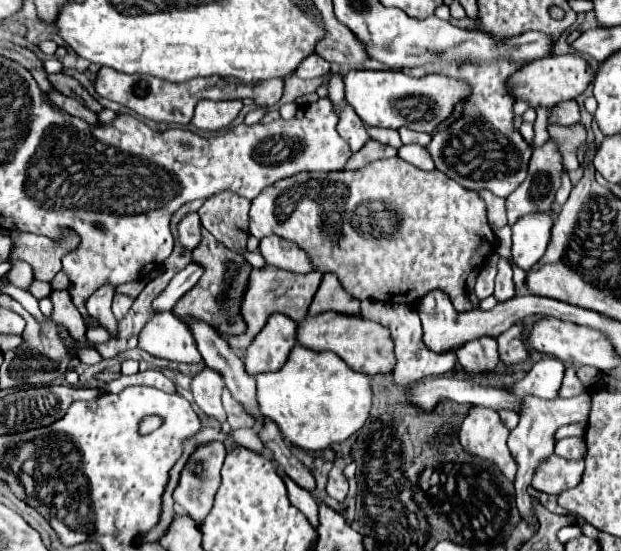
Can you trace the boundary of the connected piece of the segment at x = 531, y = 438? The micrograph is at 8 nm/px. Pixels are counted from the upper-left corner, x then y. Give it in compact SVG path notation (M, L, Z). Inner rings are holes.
M588 392L581 393L573 398L556 398L556 400L544 400L538 396L524 396L522 398L522 412L518 412L520 422L518 426L510 432L508 438L508 448L514 454L514 460L518 462L518 474L516 474L516 502L518 502L518 510L520 514L524 514L524 520L534 522L536 516L530 510L530 498L528 498L528 484L530 478L534 474L534 470L538 470L538 466L542 466L542 462L546 462L546 458L550 458L550 454L554 452L554 434L560 426L566 424L574 424L574 422L586 422L589 417L591 407L591 398Z

